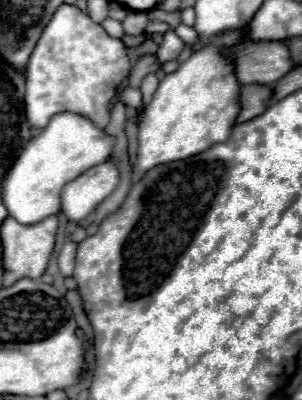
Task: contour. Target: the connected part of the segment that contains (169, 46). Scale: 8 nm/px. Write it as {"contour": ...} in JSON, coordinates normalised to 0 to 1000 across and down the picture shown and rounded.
{"contour":[[[550,80],[543,85],[543,105],[530,110],[530,120],[523,120],[523,130],[517,130],[517,140],[523,140],[523,155],[556,155],[556,150],[583,150],[589,145],[589,135],[603,130],[603,120],[609,120],[609,105],[583,90],[583,80]]]}

